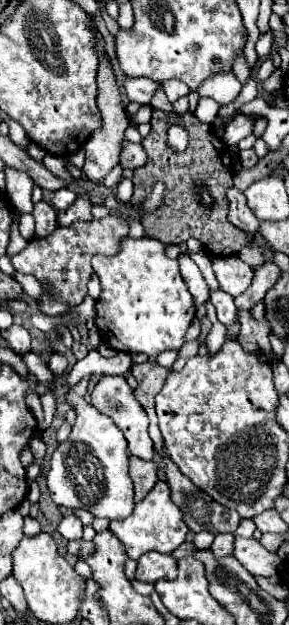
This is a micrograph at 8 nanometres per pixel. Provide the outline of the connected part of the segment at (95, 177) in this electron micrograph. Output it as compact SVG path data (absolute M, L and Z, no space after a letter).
M90 22L90 30L92 30L92 36L94 36L94 50L98 54L98 74L96 74L96 84L98 84L98 98L96 98L96 104L100 108L100 116L102 116L102 126L98 130L94 130L88 138L88 142L84 144L84 150L86 150L86 162L84 162L84 174L88 176L90 182L102 182L104 176L120 162L120 152L122 152L122 142L126 140L124 132L126 128L130 126L128 122L128 116L124 112L124 104L122 104L122 98L120 98L120 86L116 82L116 76L114 76L114 70L112 70L112 64L110 64L110 58L104 50L104 40L102 40L102 34L96 30L94 22Z

